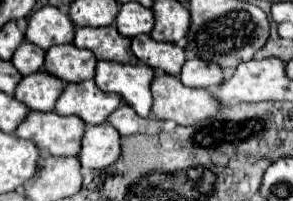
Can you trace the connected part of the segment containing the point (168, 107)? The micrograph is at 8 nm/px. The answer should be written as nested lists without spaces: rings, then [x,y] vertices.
[[[157,74],[153,84],[153,112],[151,116],[161,120],[173,120],[181,126],[197,124],[219,112],[217,98],[205,88],[187,88],[177,76]]]

